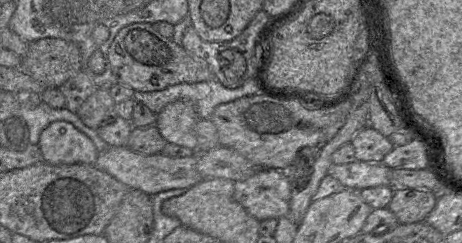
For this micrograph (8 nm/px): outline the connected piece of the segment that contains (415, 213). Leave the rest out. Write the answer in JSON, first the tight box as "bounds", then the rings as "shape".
{"bounds":[388,190,438,224],"shape":[[[394,190],[388,205],[400,224],[424,222],[436,205],[438,195],[430,190]]]}

